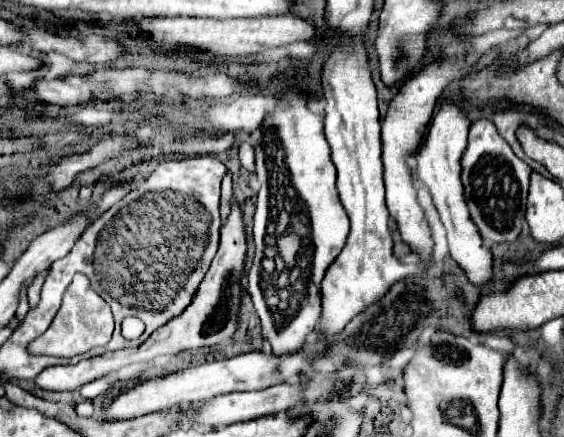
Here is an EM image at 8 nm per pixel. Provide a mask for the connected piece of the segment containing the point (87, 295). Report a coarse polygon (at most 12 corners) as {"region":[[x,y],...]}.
{"region":[[78,273],[36,355],[74,357],[110,341],[114,319]]}

